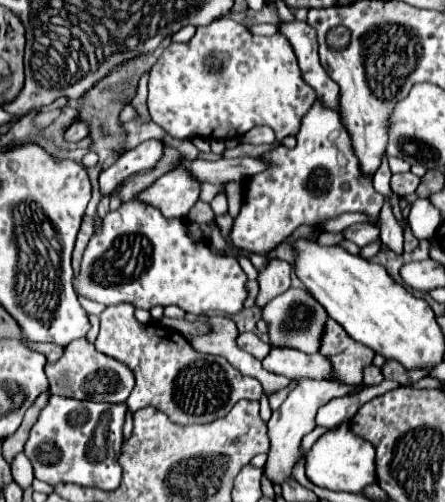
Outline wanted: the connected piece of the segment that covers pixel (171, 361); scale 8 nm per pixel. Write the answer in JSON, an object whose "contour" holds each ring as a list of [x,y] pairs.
{"contour":[[[131,303],[109,305],[101,313],[101,331],[95,341],[97,351],[113,357],[119,363],[125,363],[135,375],[135,389],[127,399],[129,411],[155,407],[173,423],[189,425],[211,423],[219,417],[225,417],[239,399],[261,399],[263,389],[257,379],[235,371],[235,367],[231,367],[231,363],[227,363],[223,357],[197,353],[177,331],[173,333],[157,323],[139,323],[133,311],[135,307],[131,307]]]}

